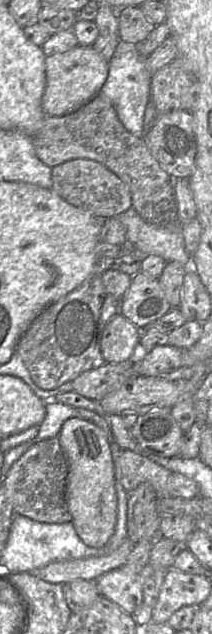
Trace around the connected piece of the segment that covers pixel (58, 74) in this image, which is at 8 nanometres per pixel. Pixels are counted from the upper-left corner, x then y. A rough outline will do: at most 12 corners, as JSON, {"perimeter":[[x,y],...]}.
{"perimeter":[[91,46],[47,56],[45,115],[99,94],[109,63]]}

